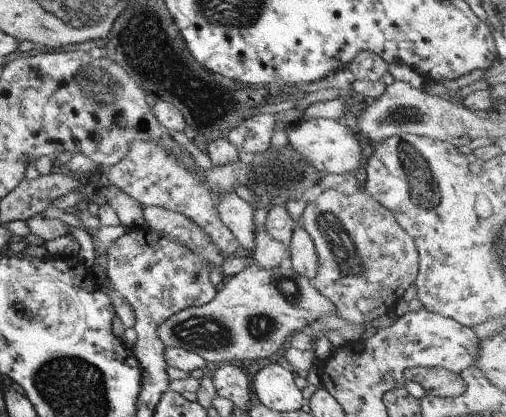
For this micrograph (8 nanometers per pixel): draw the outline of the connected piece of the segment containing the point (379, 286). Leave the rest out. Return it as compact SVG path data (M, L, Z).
M334 189L323 190L318 195L315 201L308 202L305 204L304 209L299 218L301 226L304 231L310 236L312 243L314 244L314 249L317 255L318 269L316 269L316 277L309 280L309 284L316 290L320 295L326 297L330 301L331 305L334 305L336 309L336 316L342 318L346 321L351 321L352 324L363 324L370 323L382 315L386 315L387 312L391 312L395 307L398 299L402 297L402 293L408 289L408 285L412 285L415 281L417 274L417 263L418 263L418 253L416 253L416 248L414 247L414 241L411 237L408 237L402 227L398 225L397 221L394 221L392 213L388 209L384 209L381 203L374 201L371 197L368 197L361 189L358 192L352 194L343 194L334 191Z

